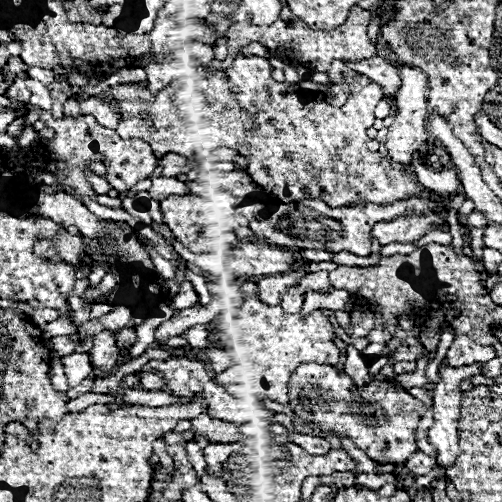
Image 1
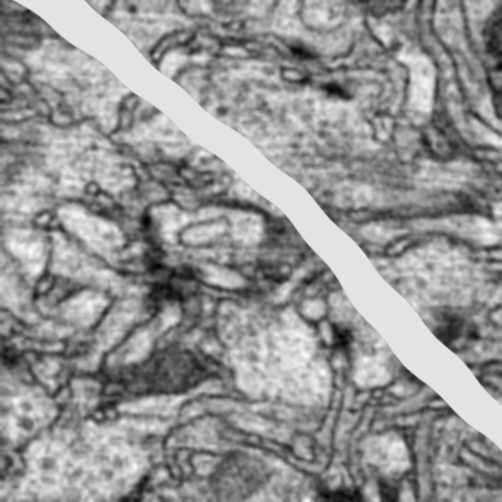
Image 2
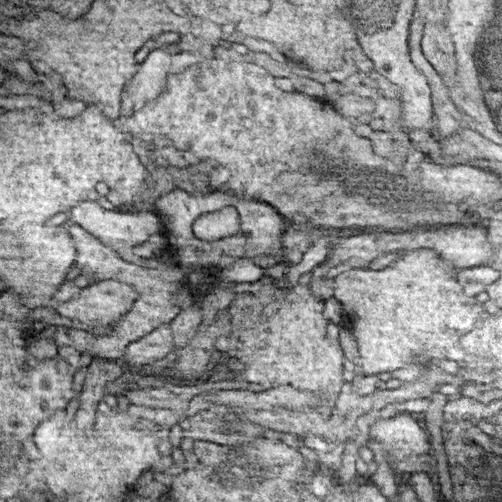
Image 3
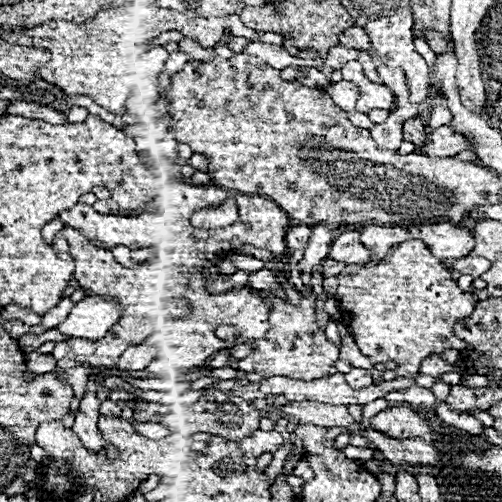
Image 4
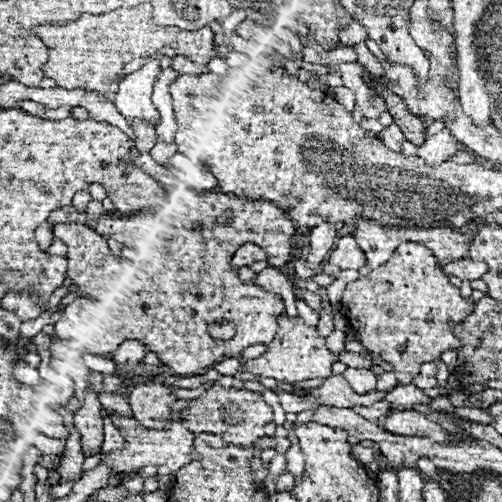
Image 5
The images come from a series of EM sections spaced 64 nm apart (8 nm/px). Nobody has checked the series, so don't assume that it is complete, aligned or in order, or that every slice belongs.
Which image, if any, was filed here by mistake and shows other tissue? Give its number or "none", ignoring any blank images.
none

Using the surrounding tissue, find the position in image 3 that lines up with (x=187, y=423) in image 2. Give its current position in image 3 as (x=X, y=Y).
(x=194, y=414)

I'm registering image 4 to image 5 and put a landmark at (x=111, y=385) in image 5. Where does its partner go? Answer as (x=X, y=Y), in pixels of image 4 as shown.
(x=109, y=397)

